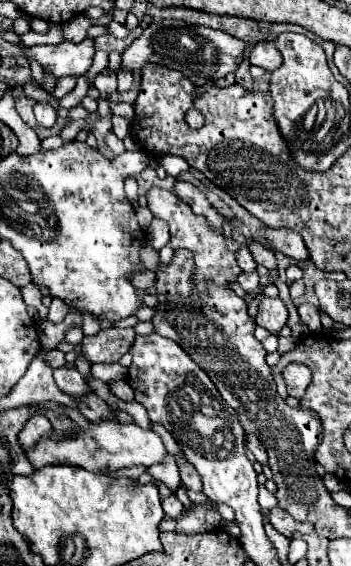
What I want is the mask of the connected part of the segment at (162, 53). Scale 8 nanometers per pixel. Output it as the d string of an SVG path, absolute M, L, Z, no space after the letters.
M175 19L159 21L149 25L141 37L137 37L123 53L121 71L141 71L145 65L163 65L181 71L193 85L205 85L213 83L227 73L233 73L237 69L237 63L243 59L245 43L241 39L235 39L223 31L211 29L211 27L195 27L189 23L181 23Z

